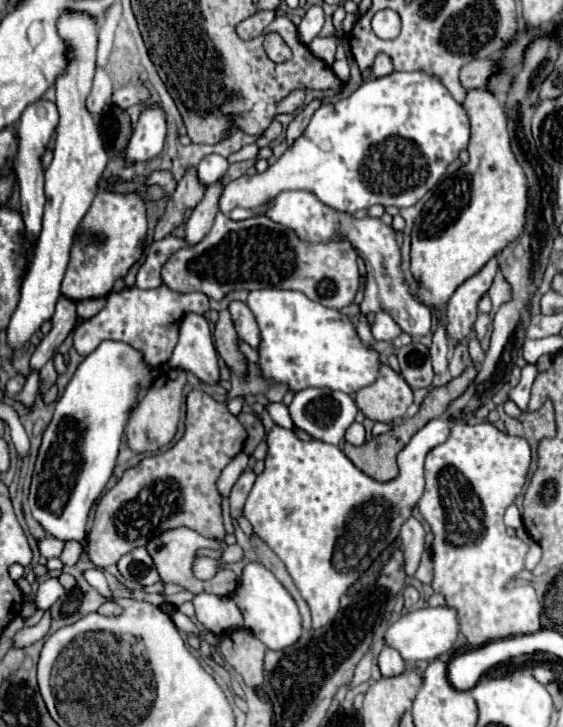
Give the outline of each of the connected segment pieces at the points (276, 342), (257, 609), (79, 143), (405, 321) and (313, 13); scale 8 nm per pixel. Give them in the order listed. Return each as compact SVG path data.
M260 289L250 291L248 307L260 329L258 369L270 383L286 383L298 393L308 387L328 387L342 393L356 393L372 385L380 375L380 353L364 345L348 315L308 299L300 291Z
M246 563L242 569L242 577L238 581L238 587L234 591L234 603L238 605L238 609L244 615L244 627L252 633L256 633L256 637L260 637L260 641L268 647L268 649L282 649L282 647L290 647L300 639L302 633L302 617L298 611L296 601L292 599L292 595L284 589L284 585L274 577L272 571L268 571L262 563Z
M66 13L58 21L58 33L66 39L70 47L70 63L66 75L58 77L56 81L56 107L60 111L60 123L56 127L56 145L54 145L54 159L46 169L46 207L42 217L42 231L34 249L34 257L30 261L28 273L22 283L22 297L20 303L10 319L6 343L12 351L22 349L34 331L54 315L54 307L58 301L58 283L62 283L62 275L66 273L66 263L70 259L70 243L74 241L74 231L86 215L86 207L90 207L90 199L98 193L98 175L104 173L108 155L102 147L102 139L94 117L86 109L86 97L92 89L92 77L96 67L96 43L98 43L98 27L94 19L88 15Z
M302 189L282 191L270 203L260 205L256 209L236 207L234 211L230 211L232 221L244 221L254 215L266 215L274 223L280 223L286 229L292 229L302 241L308 241L308 243L328 243L334 237L346 237L366 265L366 289L364 289L364 301L360 303L362 313L378 313L382 309L392 315L392 319L402 327L404 333L412 337L430 333L430 325L432 325L430 309L424 303L416 301L412 289L406 285L404 273L400 269L400 261L402 261L400 245L396 241L396 231L392 229L392 225L386 225L380 217L370 217L370 215L356 219L352 213L336 211L324 205L312 191L302 191Z
M312 5L306 11L306 15L302 17L302 23L298 25L298 33L300 33L302 43L308 45L314 37L318 37L322 25L324 25L324 11L320 5Z

